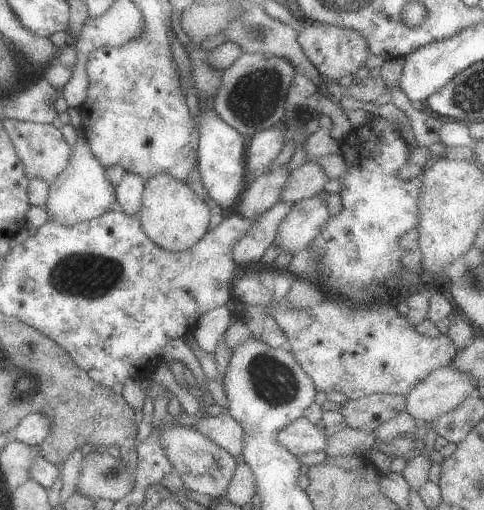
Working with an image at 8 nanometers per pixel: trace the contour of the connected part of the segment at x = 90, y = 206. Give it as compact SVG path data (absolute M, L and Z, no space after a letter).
M81 129L77 134L77 142L72 146L71 158L67 161L65 170L59 174L59 178L49 186L45 207L50 216L49 222L61 224L61 226L73 226L77 222L97 218L101 214L111 210L114 204L114 186L105 176L106 168L93 156L89 142Z

